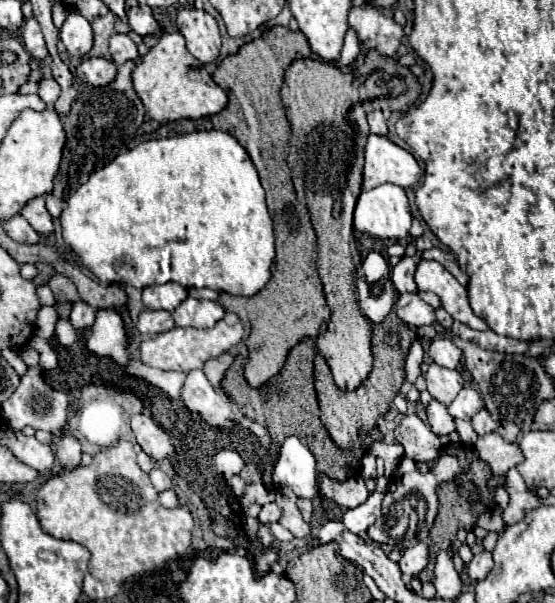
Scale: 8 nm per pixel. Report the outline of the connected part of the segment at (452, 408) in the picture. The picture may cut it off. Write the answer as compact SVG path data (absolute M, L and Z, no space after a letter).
M462 388L458 392L458 396L454 398L454 402L448 406L448 412L452 414L452 418L470 420L482 408L484 408L484 402L482 402L478 390L474 390L474 388Z

